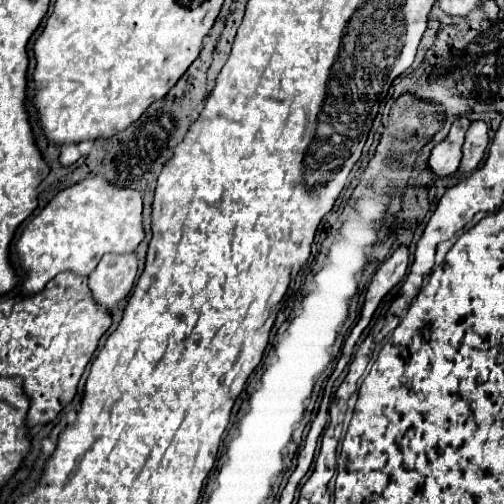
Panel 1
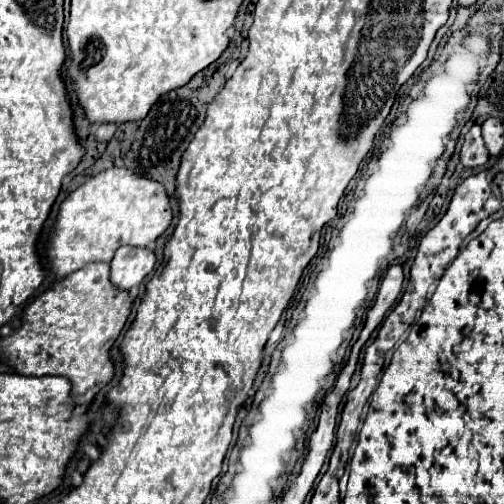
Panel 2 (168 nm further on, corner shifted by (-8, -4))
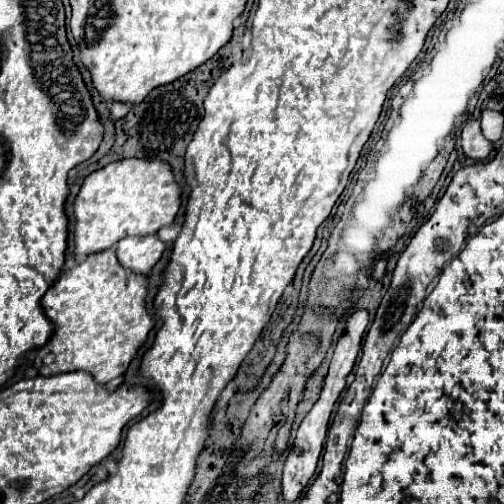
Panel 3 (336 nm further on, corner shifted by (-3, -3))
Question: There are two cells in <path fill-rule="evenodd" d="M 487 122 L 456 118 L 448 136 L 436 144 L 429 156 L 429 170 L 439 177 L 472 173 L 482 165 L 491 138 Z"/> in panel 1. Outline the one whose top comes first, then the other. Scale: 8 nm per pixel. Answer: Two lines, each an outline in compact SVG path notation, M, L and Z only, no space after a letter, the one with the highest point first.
M467 117L456 118L448 136L436 144L429 156L429 170L439 177L457 174L462 162L463 144L471 121Z
M477 120L471 122L470 128L465 136L463 144L463 156L457 174L463 176L472 173L482 165L485 160L485 153L489 148L491 138L488 136L487 122Z

